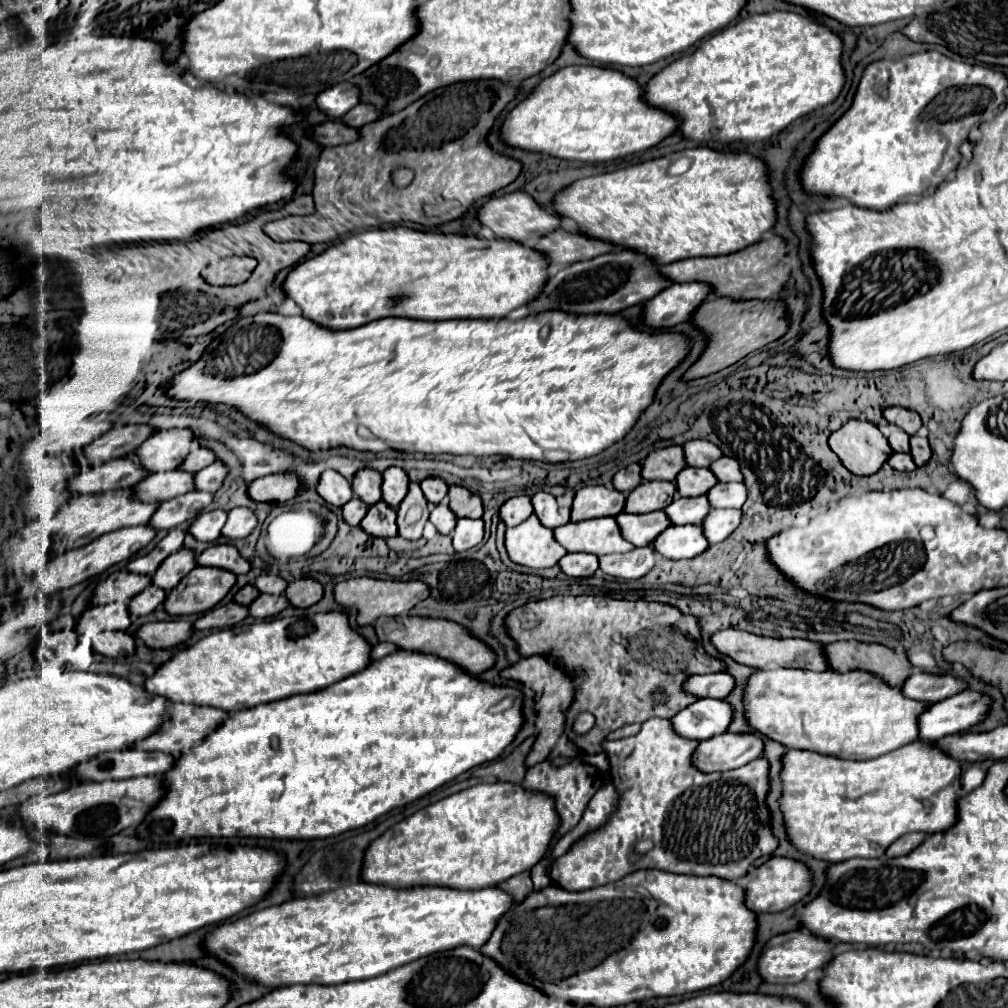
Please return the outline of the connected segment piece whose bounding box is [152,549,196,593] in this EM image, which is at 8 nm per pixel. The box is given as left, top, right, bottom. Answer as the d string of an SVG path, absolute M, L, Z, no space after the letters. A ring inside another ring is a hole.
M180 549L174 555L168 555L158 571L152 575L152 585L164 589L166 593L172 591L182 577L186 577L196 567L196 555L188 549Z

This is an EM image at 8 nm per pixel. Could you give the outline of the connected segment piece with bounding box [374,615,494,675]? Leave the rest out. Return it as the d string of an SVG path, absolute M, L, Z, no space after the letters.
M410 615L380 617L374 623L374 629L376 629L378 641L394 643L402 651L410 649L410 651L418 651L418 653L432 653L440 659L446 659L448 663L458 665L460 669L464 669L466 673L472 673L472 675L480 675L480 673L488 671L494 665L494 653L482 641L472 637L468 633L468 629L464 629L462 625L446 621L446 619L410 617Z

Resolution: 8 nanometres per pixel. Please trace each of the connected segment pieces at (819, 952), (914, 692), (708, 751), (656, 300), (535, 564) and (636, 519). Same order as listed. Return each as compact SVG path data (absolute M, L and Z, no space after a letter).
M796 929L796 931L788 931L788 933L782 933L782 935L776 935L772 937L764 947L762 947L762 953L758 955L758 963L756 963L756 971L760 975L760 979L764 983L798 983L806 977L808 971L814 971L814 969L822 969L824 965L830 963L832 959L832 947L834 943L830 941L818 941L818 937L810 935L808 931L802 931L802 929Z
M914 669L910 673L910 677L906 677L906 681L902 683L902 693L908 699L914 701L924 701L924 703L934 703L934 701L942 701L948 699L960 691L966 689L966 683L956 679L956 677L934 677L934 675L926 675L920 669Z
M722 733L720 737L700 741L696 753L692 755L692 763L696 765L696 769L704 773L714 773L714 771L738 769L758 759L760 755L762 755L762 741L758 735Z
M674 283L666 289L662 289L656 297L652 297L650 301L644 303L644 311L642 311L642 323L648 325L648 327L654 327L654 329L660 329L660 327L672 327L676 323L682 323L686 321L692 311L710 295L710 287L704 285L704 283Z
M534 515L506 529L506 551L510 561L532 569L554 567L566 555L564 547L554 539L552 529L544 527Z
M652 511L644 515L632 515L632 513L618 513L616 523L620 525L620 533L626 541L630 541L636 547L650 545L656 535L660 535L668 525L668 517L662 511Z

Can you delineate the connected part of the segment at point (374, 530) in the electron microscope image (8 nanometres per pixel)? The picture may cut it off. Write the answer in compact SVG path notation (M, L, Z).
M378 501L376 505L372 505L366 513L366 517L362 519L360 527L372 535L372 537L394 537L398 533L396 527L396 511L388 505L384 505L384 501Z

